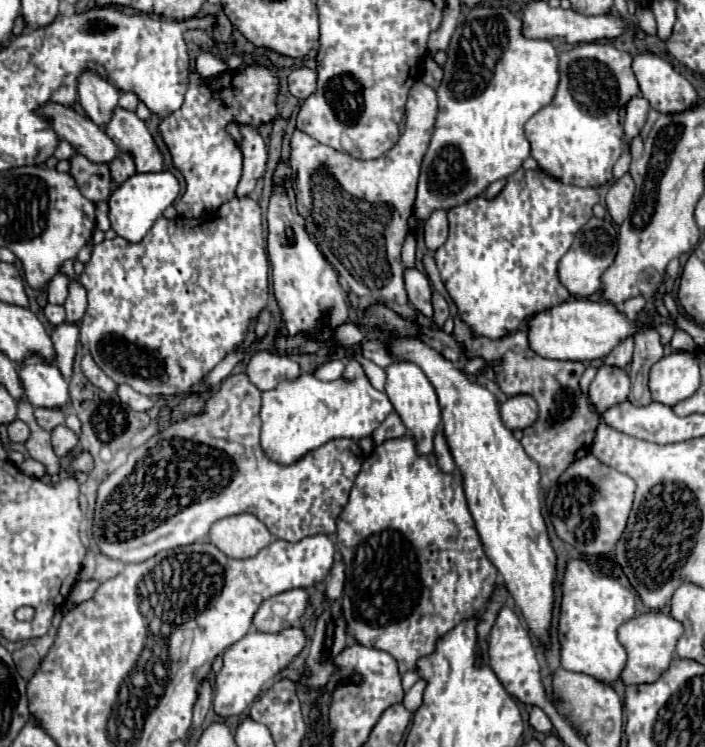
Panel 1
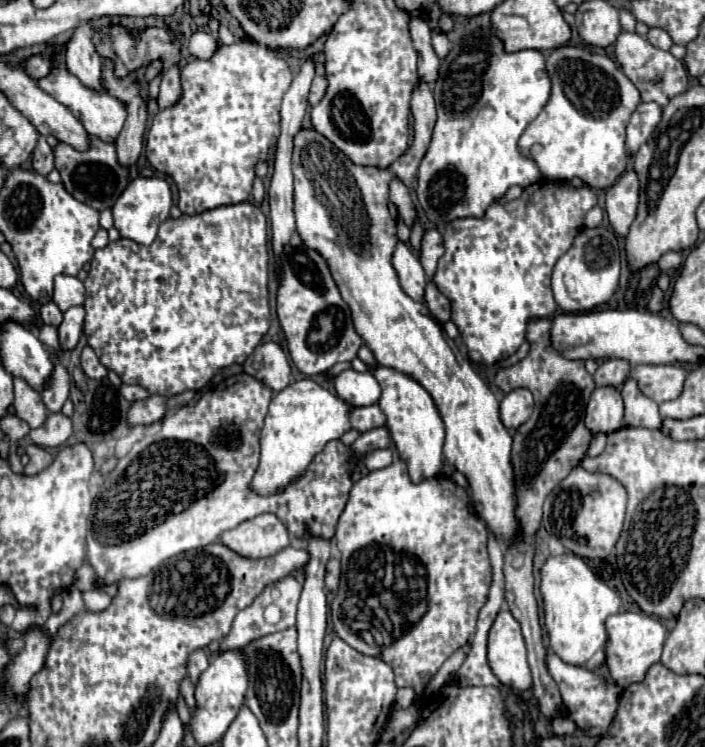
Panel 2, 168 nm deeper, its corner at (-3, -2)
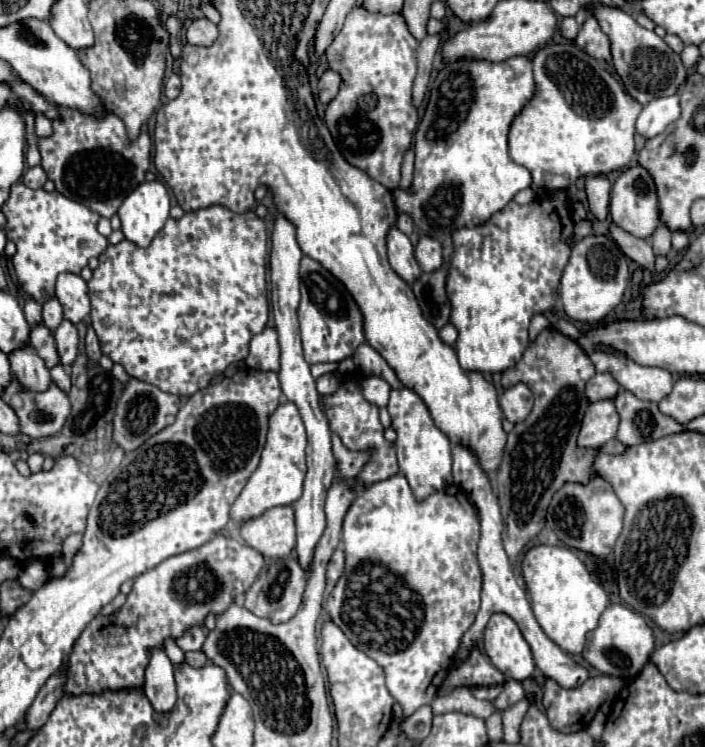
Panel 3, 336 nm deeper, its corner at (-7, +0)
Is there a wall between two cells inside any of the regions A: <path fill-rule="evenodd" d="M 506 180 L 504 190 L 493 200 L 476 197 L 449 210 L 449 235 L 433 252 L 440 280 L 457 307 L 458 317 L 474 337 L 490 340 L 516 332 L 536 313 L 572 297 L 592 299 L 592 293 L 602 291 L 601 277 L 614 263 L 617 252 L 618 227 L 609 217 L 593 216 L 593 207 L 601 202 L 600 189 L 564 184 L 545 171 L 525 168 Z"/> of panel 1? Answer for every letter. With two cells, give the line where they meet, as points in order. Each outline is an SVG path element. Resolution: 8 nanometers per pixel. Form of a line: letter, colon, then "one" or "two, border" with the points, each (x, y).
A: two, border (592, 215), (575, 233), (573, 241), (557, 262), (557, 278), (572, 296)

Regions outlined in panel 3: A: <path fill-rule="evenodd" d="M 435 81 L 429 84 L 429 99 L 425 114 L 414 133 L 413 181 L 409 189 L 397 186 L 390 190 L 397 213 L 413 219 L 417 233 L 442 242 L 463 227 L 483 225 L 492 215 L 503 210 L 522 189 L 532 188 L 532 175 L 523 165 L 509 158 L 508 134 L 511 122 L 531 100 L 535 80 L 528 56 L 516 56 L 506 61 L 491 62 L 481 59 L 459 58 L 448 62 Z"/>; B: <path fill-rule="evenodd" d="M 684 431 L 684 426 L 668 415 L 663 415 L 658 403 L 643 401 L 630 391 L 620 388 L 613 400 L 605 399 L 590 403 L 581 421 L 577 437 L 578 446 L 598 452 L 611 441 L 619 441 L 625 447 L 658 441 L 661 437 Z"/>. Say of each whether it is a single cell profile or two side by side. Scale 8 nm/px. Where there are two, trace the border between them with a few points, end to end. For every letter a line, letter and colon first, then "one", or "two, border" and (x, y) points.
A: one
B: two, border (613, 400), (618, 414), (618, 425), (614, 439)

